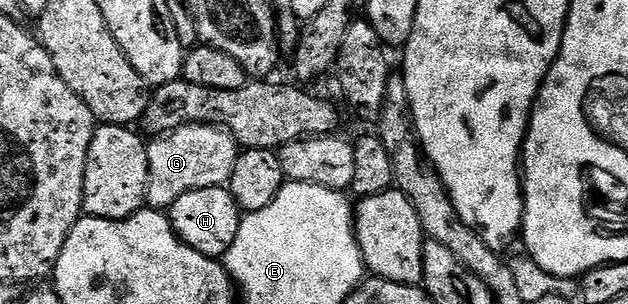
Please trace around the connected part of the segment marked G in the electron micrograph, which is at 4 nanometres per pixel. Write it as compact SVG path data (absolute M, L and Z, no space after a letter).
M190 124L152 139L147 144L149 182L147 204L155 210L167 210L181 194L198 188L217 188L226 185L233 174L241 149L230 131L213 124Z

